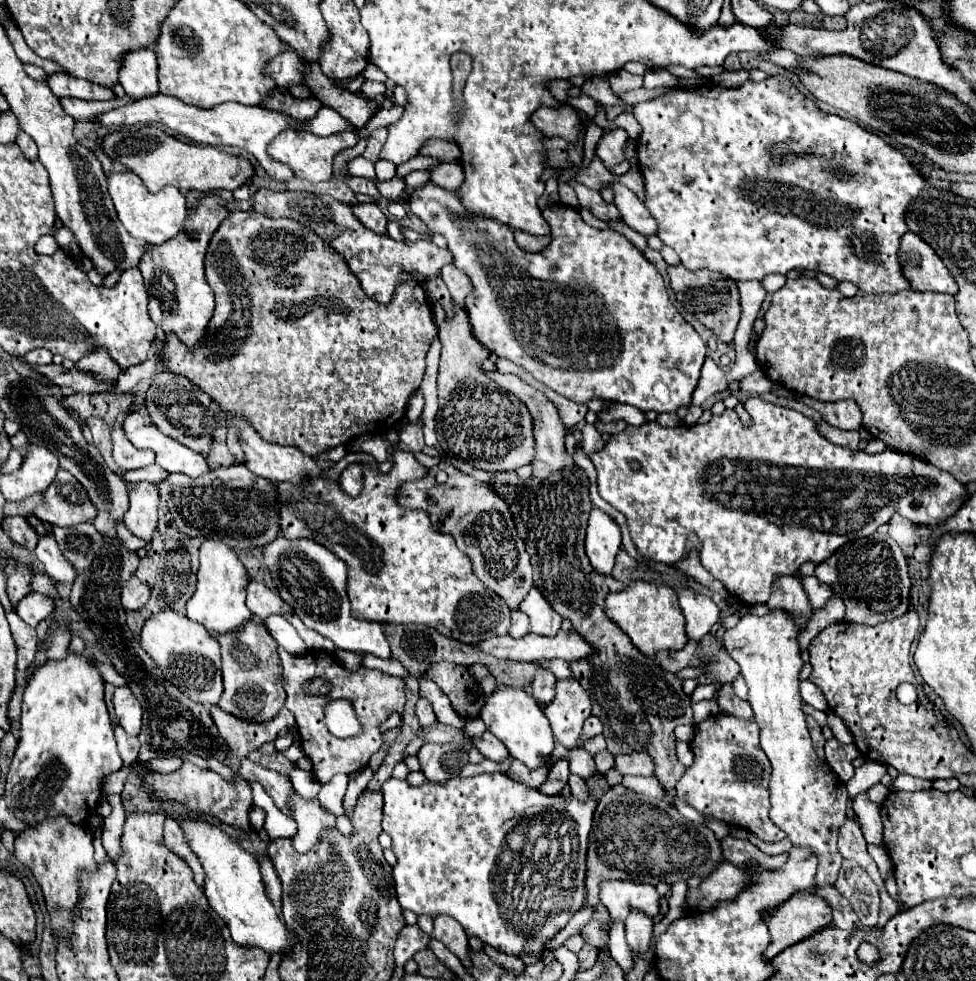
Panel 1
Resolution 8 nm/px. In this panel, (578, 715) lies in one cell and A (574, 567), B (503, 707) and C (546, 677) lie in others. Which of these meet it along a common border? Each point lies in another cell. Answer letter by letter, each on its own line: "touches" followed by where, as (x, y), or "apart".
A: touches (585, 692)
B: touches (549, 724)
C: touches (554, 694)

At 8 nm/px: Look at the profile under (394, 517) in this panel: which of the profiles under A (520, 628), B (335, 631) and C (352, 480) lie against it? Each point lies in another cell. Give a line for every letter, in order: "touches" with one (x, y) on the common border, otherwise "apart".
A: touches (510, 622)
B: touches (347, 573)
C: touches (361, 489)

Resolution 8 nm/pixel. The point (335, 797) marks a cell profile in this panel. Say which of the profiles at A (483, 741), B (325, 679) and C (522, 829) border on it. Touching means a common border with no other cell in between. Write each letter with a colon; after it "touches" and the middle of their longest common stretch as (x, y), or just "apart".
A: apart
B: touches (335, 775)
C: apart

